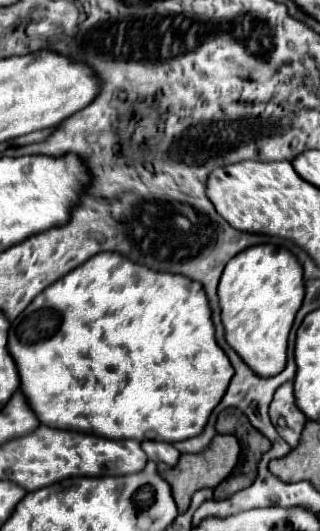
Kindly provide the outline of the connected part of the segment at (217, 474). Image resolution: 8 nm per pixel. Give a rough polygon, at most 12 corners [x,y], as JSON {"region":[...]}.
{"region":[[216,434],[206,450],[158,464],[178,512],[196,490],[216,488],[240,456],[238,440]]}

